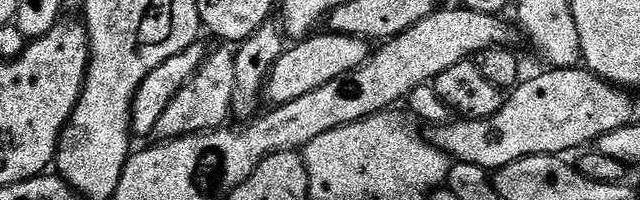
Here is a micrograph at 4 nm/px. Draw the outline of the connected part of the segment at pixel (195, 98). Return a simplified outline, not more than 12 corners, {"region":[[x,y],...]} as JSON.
{"region":[[212,48],[157,119],[156,142],[228,124],[234,52]]}

